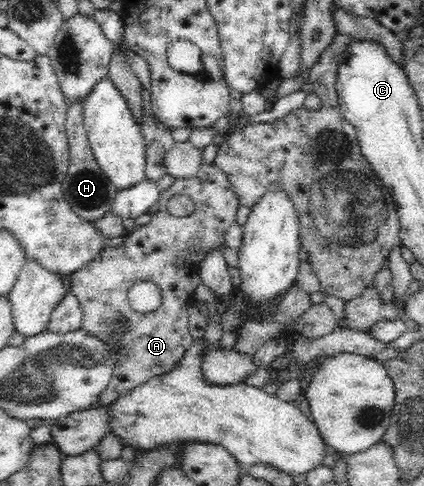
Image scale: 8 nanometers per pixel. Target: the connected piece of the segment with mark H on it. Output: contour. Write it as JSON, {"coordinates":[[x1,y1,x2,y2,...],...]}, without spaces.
{"coordinates":[[79,98,73,100,66,112,66,135,70,147,70,166,62,184,63,196,69,201,76,214,79,214,79,216,90,222,95,222,99,218,103,218,108,211,111,211,119,188,107,177,107,173,103,172,94,156,92,147,90,146,89,135,84,126,83,114,82,100]]}

